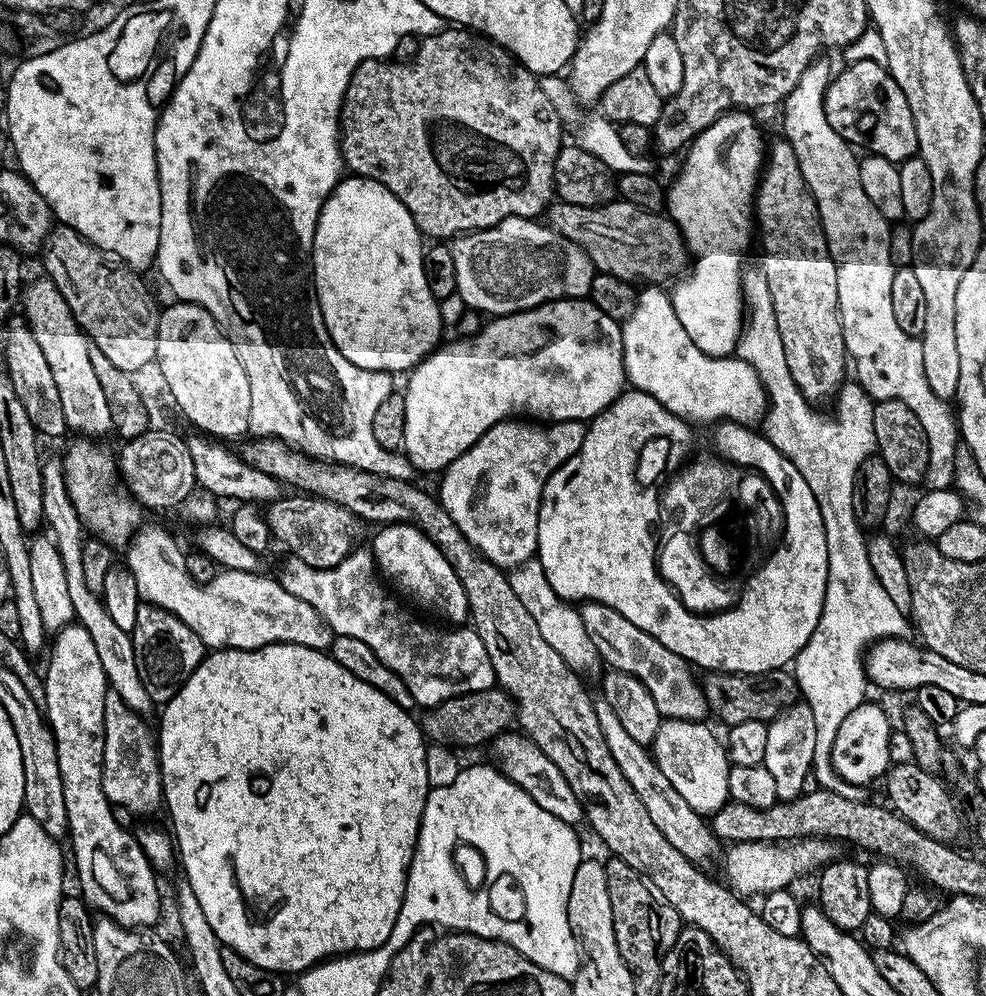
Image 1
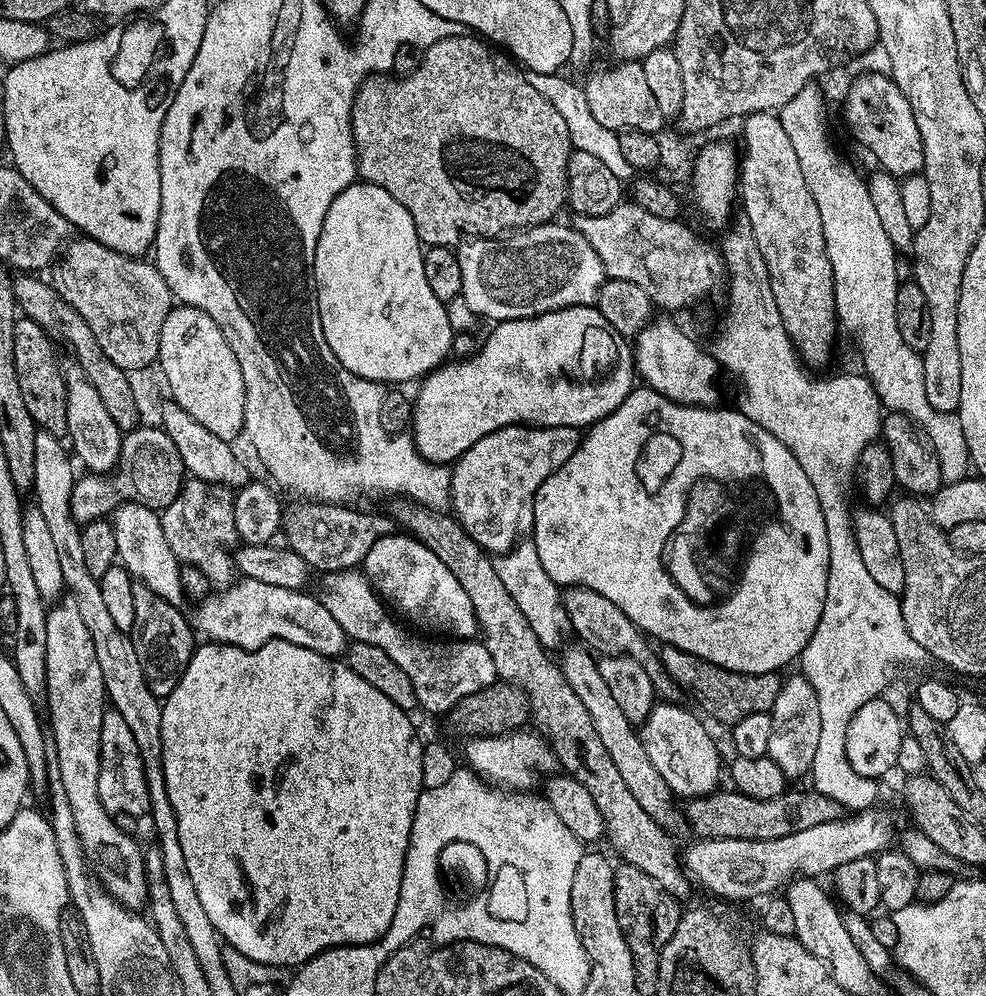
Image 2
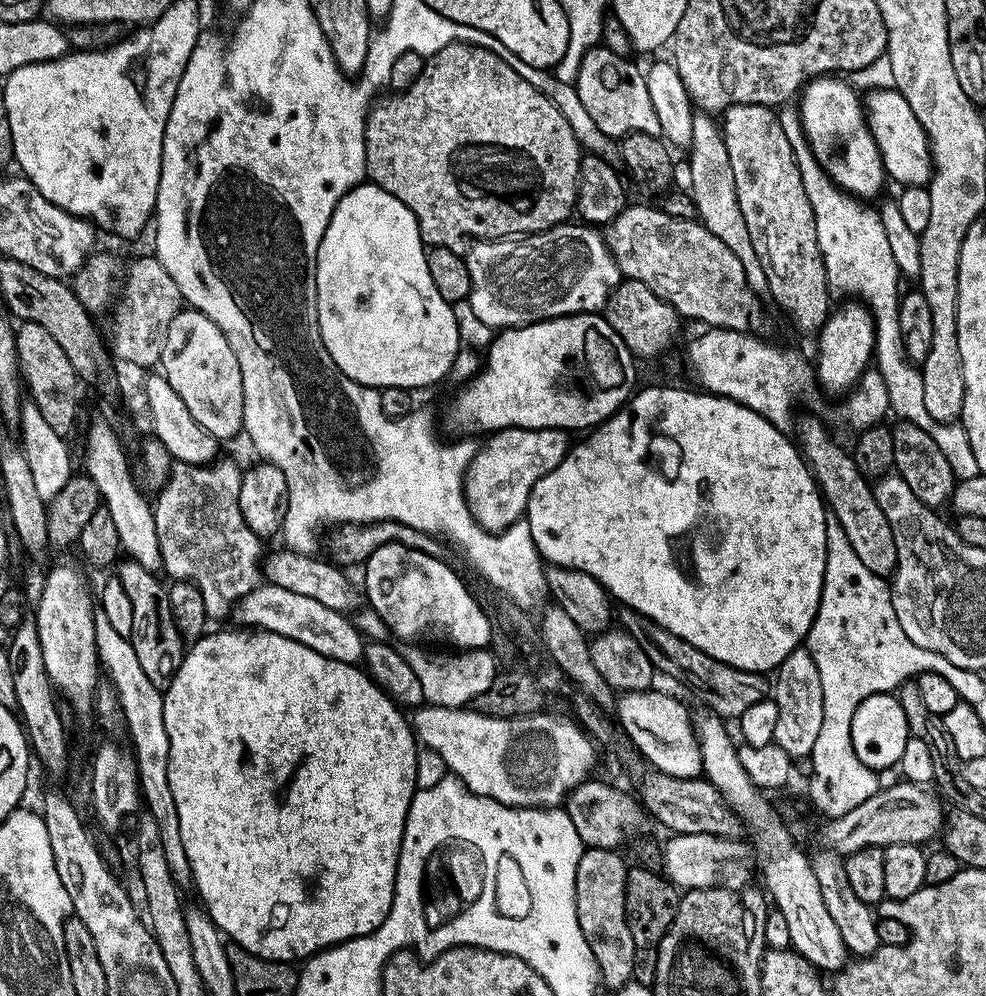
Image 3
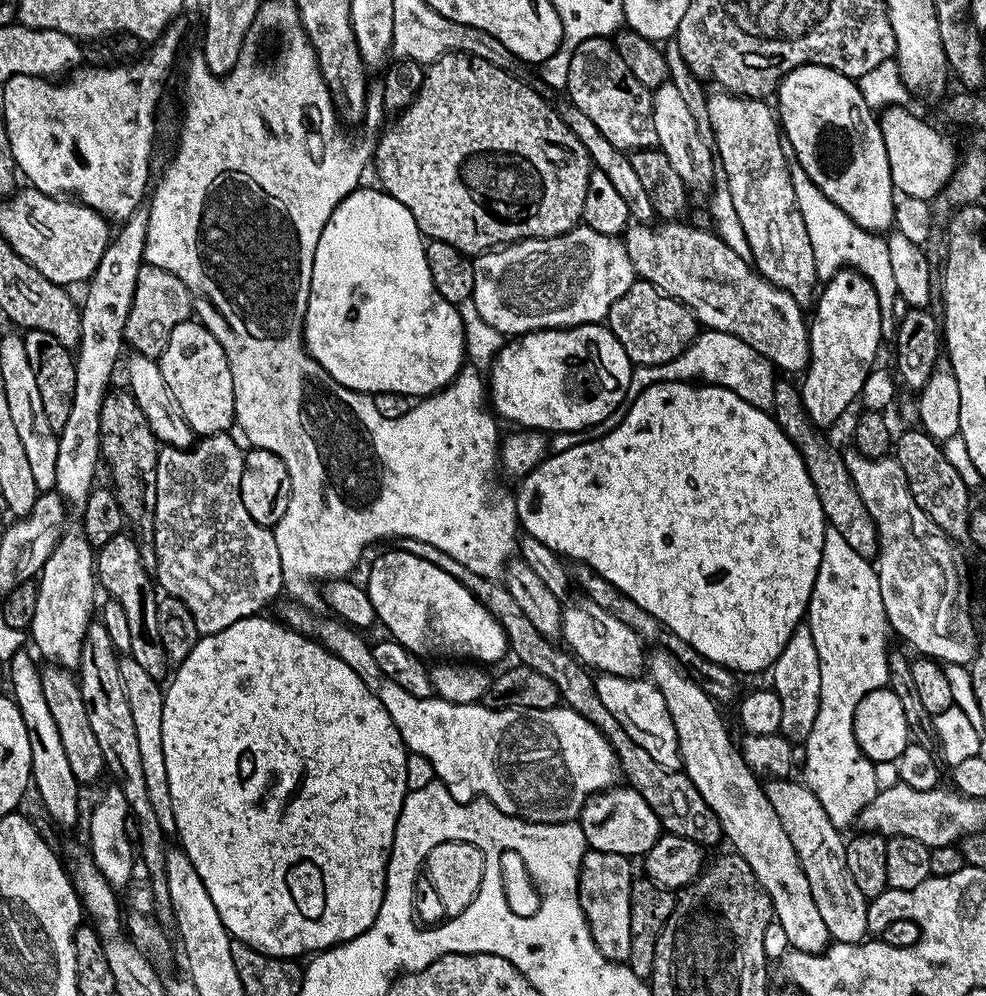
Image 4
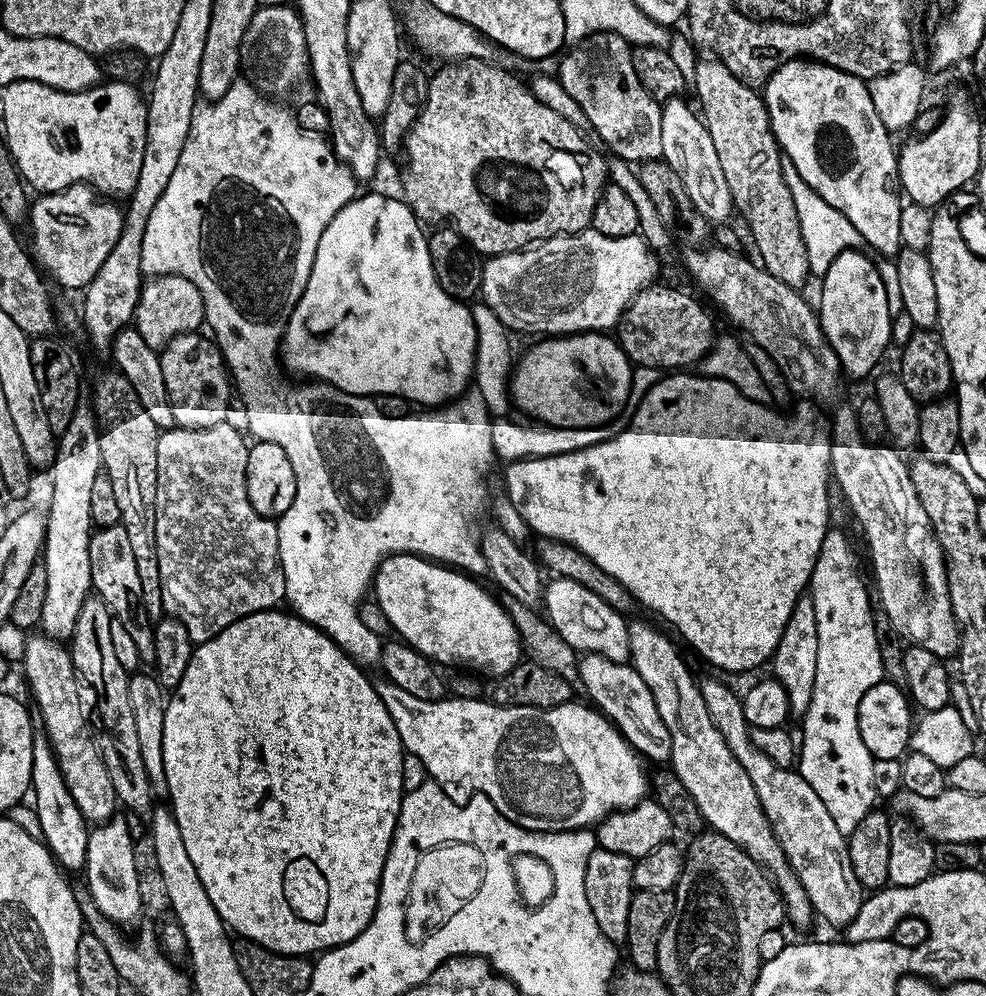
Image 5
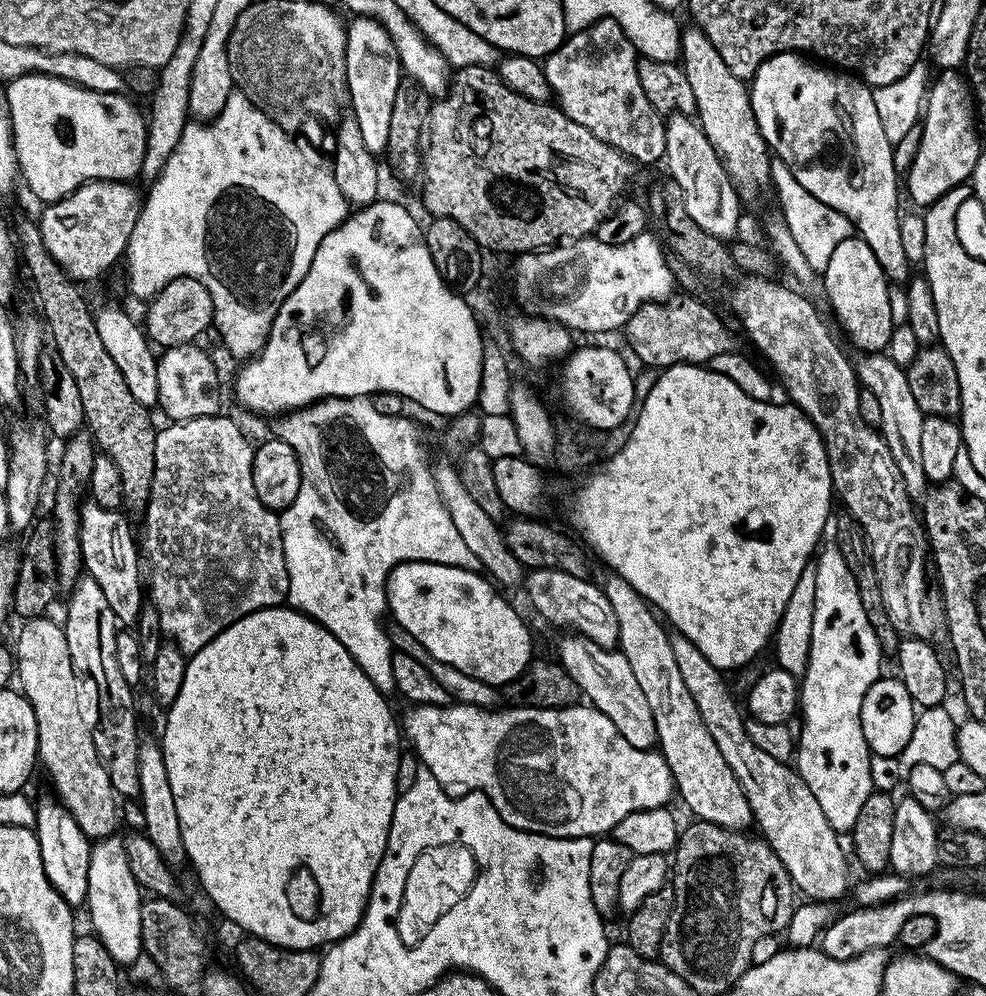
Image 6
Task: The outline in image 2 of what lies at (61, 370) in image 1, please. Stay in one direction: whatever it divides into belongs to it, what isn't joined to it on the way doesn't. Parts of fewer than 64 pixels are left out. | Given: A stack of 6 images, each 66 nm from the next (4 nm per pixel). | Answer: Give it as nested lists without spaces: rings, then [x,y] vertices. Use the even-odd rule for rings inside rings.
[[[75,362],[69,364],[69,368],[67,365],[63,369],[63,373],[66,386],[66,426],[68,427],[66,436],[70,441],[71,451],[79,463],[81,460],[88,467],[85,469],[89,473],[111,473],[117,462],[120,461],[122,430],[114,422],[114,418],[110,418],[110,413],[106,411],[106,405],[101,401],[98,390],[94,390],[94,386],[90,386],[90,382],[79,364]]]

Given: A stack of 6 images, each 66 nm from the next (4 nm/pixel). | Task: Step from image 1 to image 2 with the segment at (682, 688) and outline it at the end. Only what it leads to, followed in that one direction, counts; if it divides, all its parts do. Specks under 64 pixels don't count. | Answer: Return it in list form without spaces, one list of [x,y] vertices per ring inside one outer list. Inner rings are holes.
[[[568,586],[563,589],[562,599],[571,631],[576,631],[585,640],[583,643],[593,653],[633,656],[644,667],[646,674],[650,674],[650,682],[661,697],[675,697],[672,695],[677,694],[678,688],[668,676],[668,671],[662,666],[659,655],[654,648],[652,652],[651,646],[648,645],[651,644],[649,637],[645,636],[634,622],[630,622],[630,618],[626,618],[626,614],[622,614],[622,610],[618,610],[618,606],[614,606],[614,602],[610,602],[610,598],[602,598],[602,594],[598,594],[598,590]]]

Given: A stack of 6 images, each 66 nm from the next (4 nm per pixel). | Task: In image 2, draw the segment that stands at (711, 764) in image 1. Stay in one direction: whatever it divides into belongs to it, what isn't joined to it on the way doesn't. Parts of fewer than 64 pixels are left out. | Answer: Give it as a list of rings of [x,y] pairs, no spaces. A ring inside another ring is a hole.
[[[660,702],[653,705],[651,713],[639,727],[640,740],[657,772],[677,797],[684,796],[683,798],[689,800],[705,796],[719,787],[718,748],[704,726],[705,721],[695,711],[692,713],[672,703],[676,702]]]

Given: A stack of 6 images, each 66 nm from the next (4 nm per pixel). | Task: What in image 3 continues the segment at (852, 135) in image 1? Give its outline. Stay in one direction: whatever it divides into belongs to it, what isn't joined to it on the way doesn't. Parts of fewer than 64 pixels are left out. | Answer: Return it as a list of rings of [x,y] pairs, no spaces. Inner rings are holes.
[[[877,86],[863,97],[864,117],[870,134],[880,151],[884,170],[889,181],[897,180],[900,186],[924,186],[932,178],[932,145],[922,130],[910,102],[902,98],[895,87]]]

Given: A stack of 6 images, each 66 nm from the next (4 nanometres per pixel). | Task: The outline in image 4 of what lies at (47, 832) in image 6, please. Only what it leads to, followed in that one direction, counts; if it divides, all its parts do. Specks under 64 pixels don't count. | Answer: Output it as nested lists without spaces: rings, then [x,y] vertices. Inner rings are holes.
[[[21,650],[14,654],[12,660],[7,661],[8,680],[12,683],[10,695],[15,700],[18,710],[22,714],[22,722],[26,725],[26,738],[30,738],[30,762],[32,763],[31,787],[36,788],[40,795],[40,804],[48,811],[48,816],[56,824],[72,824],[80,816],[80,791],[82,785],[77,780],[74,770],[70,770],[70,761],[66,758],[66,750],[62,747],[62,737],[58,734],[58,726],[50,715],[50,706],[46,706],[46,694],[42,694],[41,665],[36,664],[37,657],[31,651]]]

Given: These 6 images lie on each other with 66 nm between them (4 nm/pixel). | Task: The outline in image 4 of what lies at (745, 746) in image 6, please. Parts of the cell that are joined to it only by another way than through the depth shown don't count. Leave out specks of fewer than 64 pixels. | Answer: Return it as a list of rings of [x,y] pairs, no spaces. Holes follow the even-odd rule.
[[[769,779],[764,784],[764,793],[794,845],[799,865],[810,884],[810,892],[829,937],[840,944],[861,943],[868,934],[869,899],[858,889],[854,878],[846,870],[846,842],[842,838],[843,833],[830,822],[824,807],[807,785],[793,780]]]

